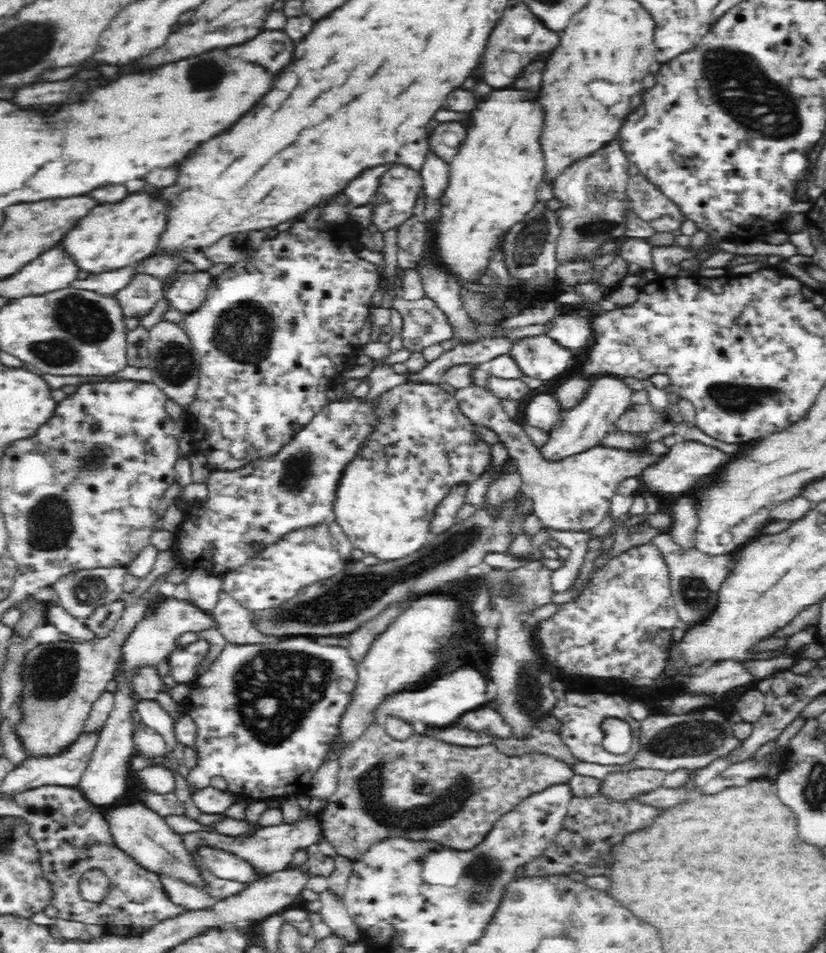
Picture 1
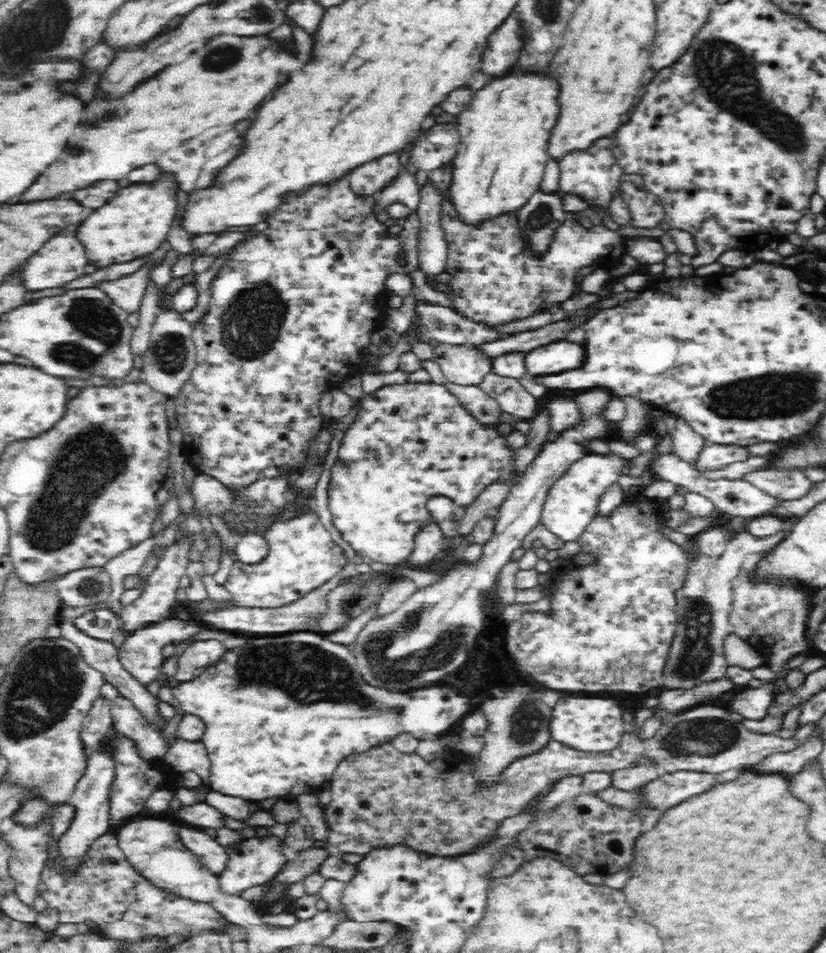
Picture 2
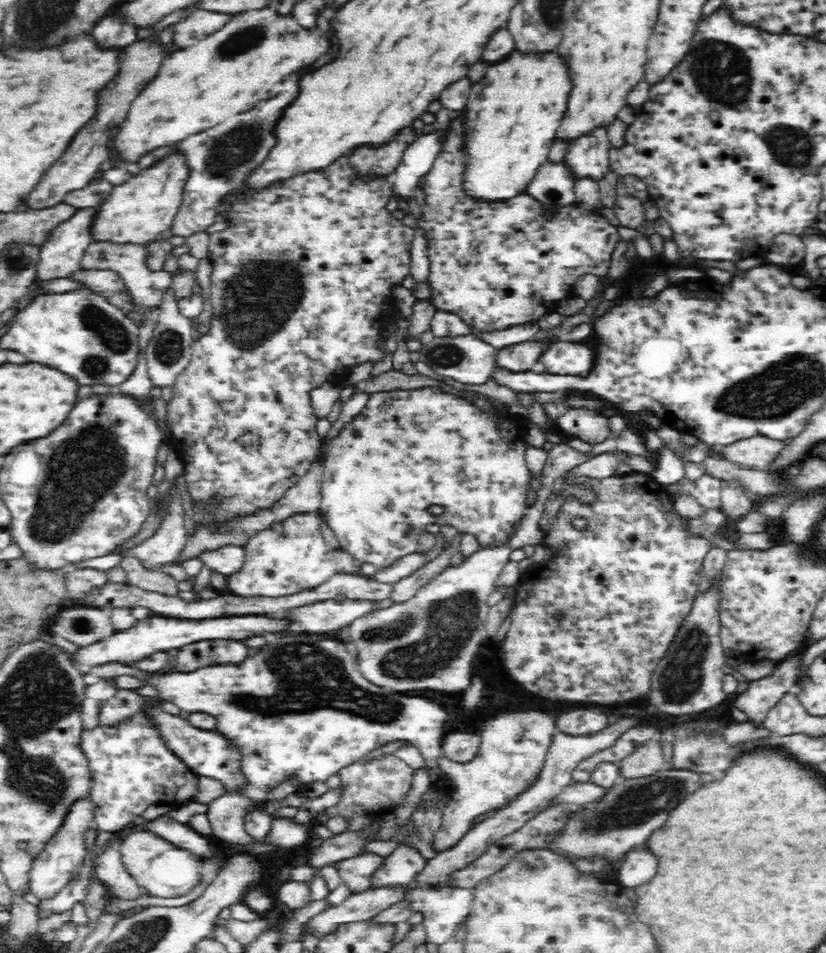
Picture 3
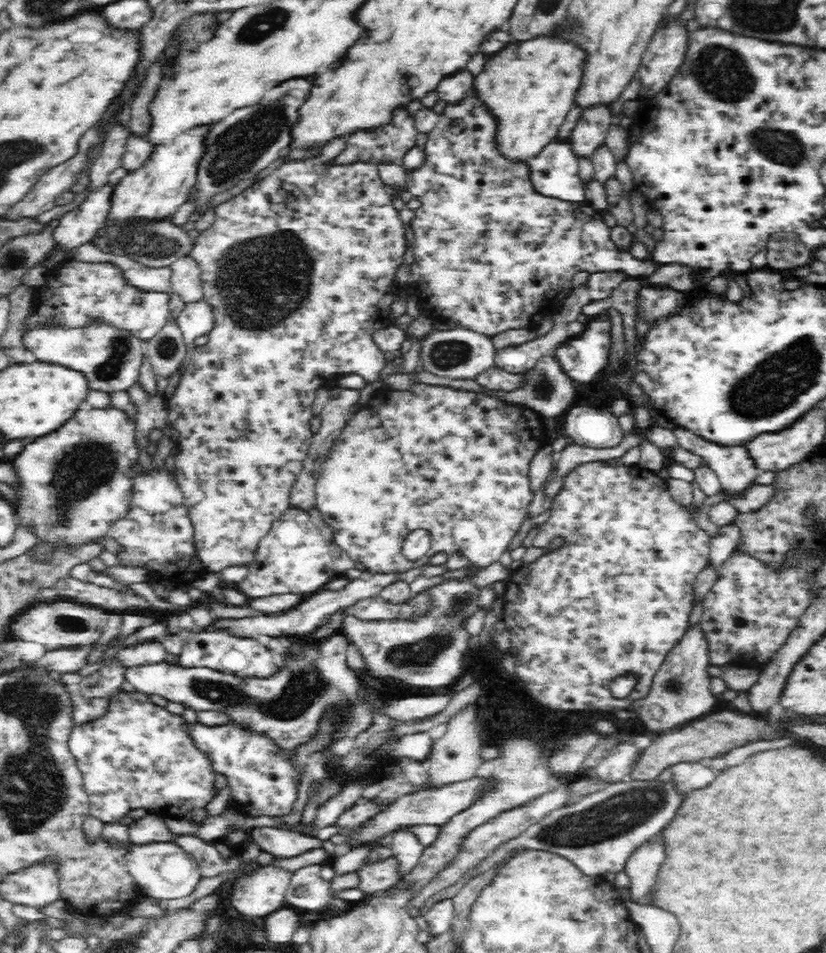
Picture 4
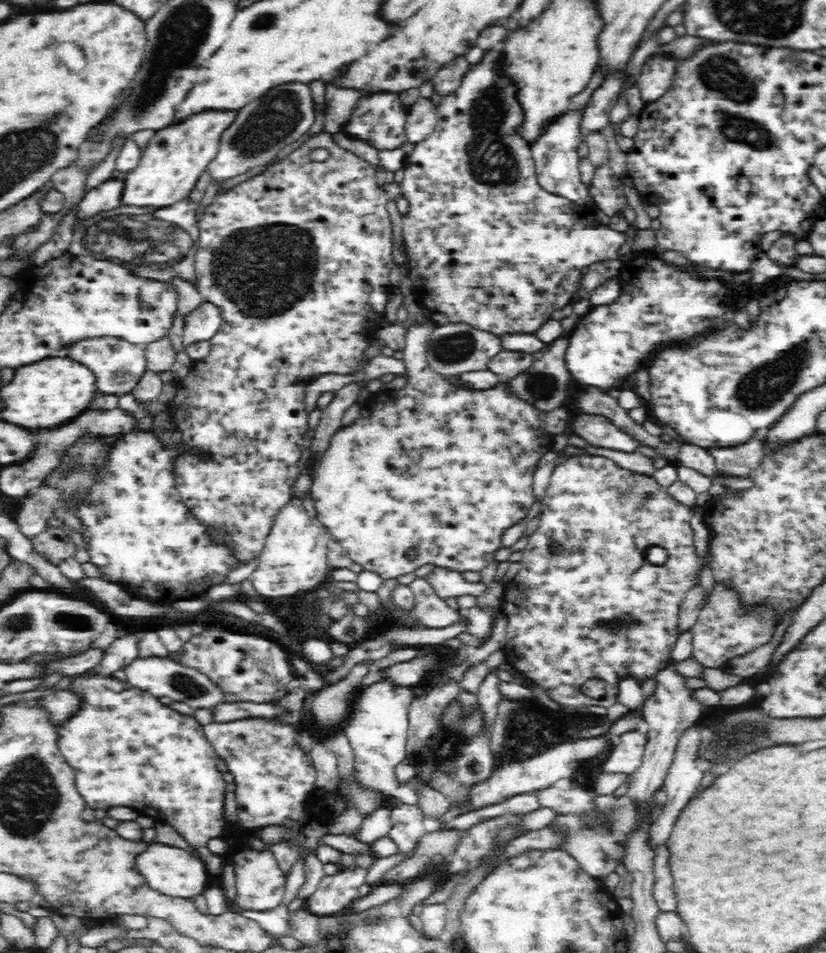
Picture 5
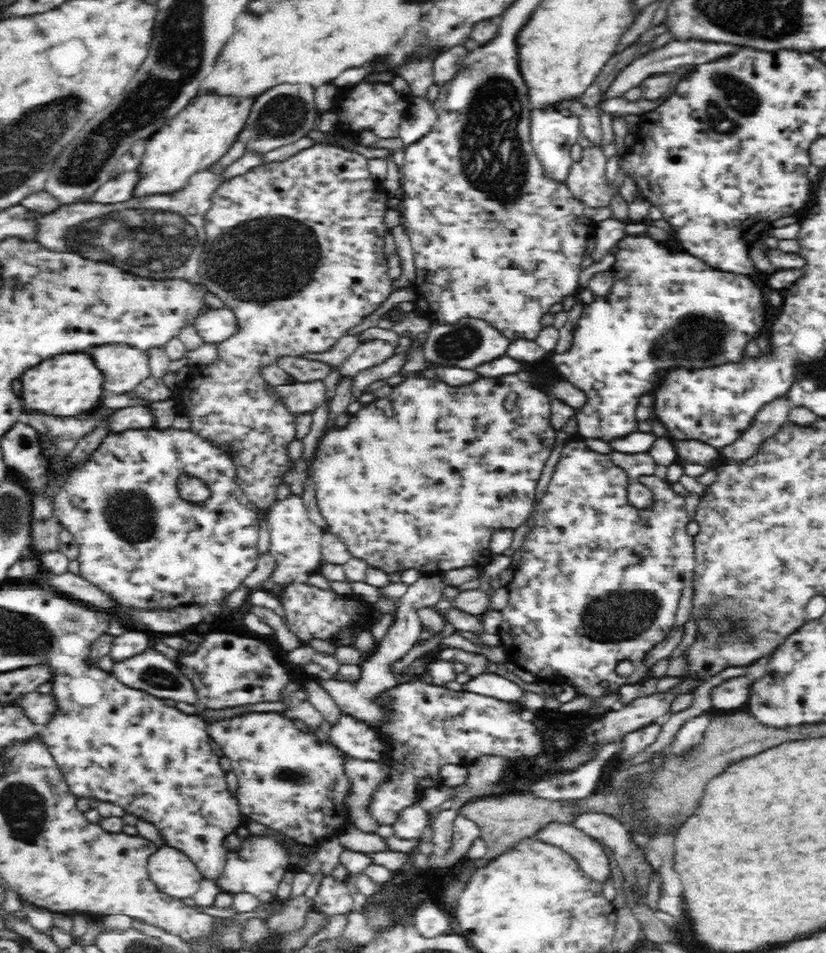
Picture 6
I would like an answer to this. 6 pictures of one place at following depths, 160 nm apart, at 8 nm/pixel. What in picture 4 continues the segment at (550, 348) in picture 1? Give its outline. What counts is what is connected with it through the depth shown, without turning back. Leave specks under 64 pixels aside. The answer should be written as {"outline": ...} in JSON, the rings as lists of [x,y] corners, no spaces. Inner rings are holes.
{"outline":[[[598,318],[590,322],[588,330],[578,336],[580,340],[570,340],[554,350],[554,358],[566,376],[578,382],[590,382],[598,378],[608,364],[608,318]]]}

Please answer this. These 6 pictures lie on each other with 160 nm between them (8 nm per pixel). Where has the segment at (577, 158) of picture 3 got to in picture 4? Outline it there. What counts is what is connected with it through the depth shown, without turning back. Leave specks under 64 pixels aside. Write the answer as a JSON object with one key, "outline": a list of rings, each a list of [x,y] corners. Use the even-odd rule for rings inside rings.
{"outline":[[[606,107],[590,108],[581,112],[581,118],[568,137],[570,149],[580,161],[587,158],[592,161],[597,149],[605,144],[605,138],[610,125],[612,114]]]}

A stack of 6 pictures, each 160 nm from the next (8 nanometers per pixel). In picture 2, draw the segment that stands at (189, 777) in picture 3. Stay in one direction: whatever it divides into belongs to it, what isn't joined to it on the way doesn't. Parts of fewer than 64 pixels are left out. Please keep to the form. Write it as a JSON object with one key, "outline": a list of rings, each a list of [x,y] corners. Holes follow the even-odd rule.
{"outline":[[[122,736],[116,742],[116,780],[112,784],[110,790],[110,799],[112,799],[112,808],[110,808],[111,827],[113,830],[118,826],[129,821],[131,818],[143,814],[149,796],[160,788],[170,788],[174,790],[174,782],[176,782],[176,772],[168,768],[168,766],[161,762],[146,762],[141,760],[137,753],[133,742],[126,736]]]}

